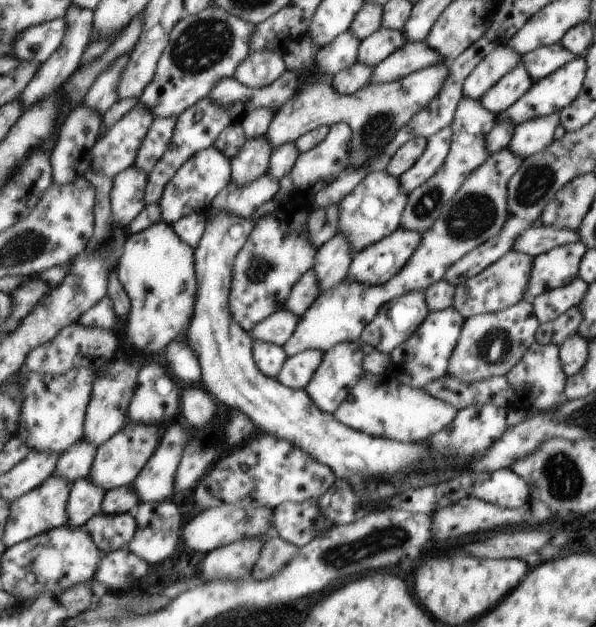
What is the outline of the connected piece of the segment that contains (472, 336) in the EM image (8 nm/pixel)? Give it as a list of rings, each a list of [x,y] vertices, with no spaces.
[[[524,299],[504,311],[465,318],[460,339],[449,357],[445,375],[467,384],[487,377],[504,376],[525,355],[529,345],[536,341],[538,327],[540,322],[533,313],[533,306]]]

